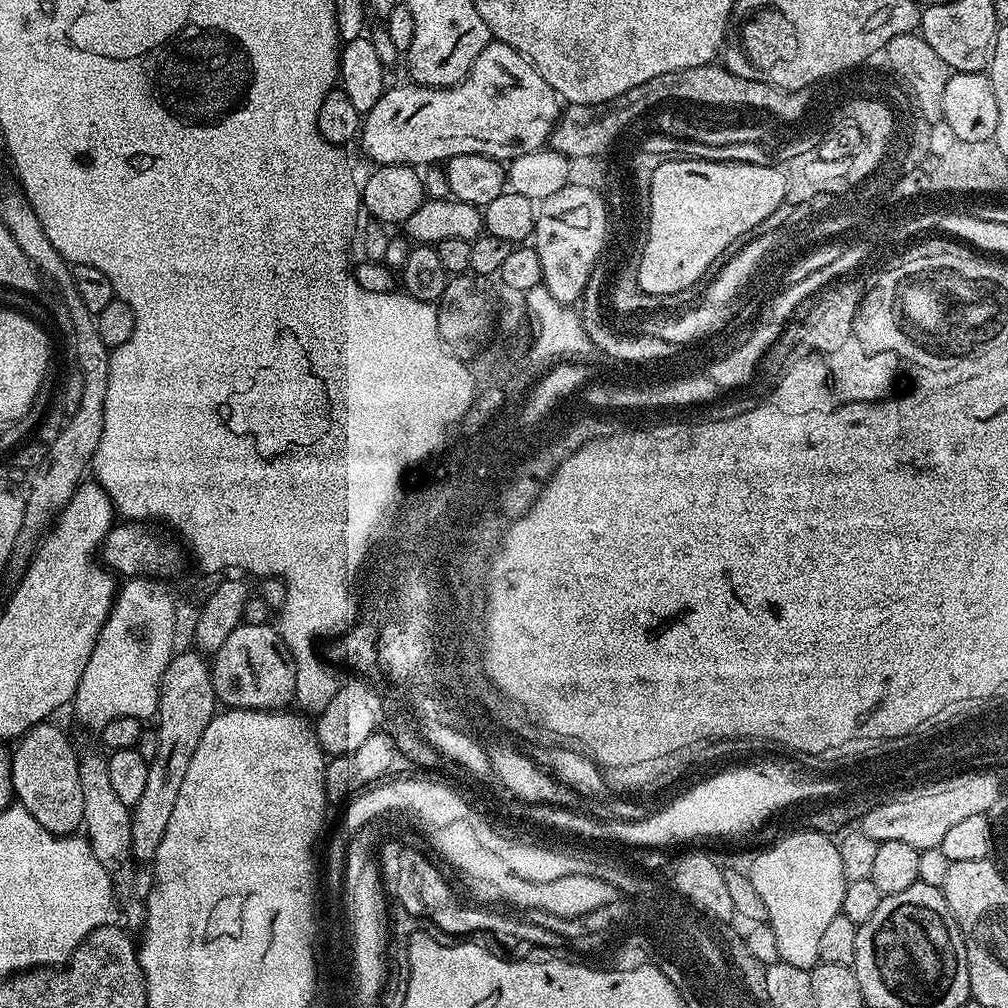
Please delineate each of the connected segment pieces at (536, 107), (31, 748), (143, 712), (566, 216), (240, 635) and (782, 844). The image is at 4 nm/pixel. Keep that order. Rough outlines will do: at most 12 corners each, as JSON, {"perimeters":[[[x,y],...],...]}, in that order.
{"perimeters":[[[489,42],[449,88],[389,87],[363,117],[373,165],[507,162],[562,101]],[[56,722],[19,737],[15,799],[38,826],[84,823],[78,748]],[[128,578],[74,709],[99,730],[148,722],[174,655],[176,600]],[[587,183],[539,201],[542,283],[562,304],[585,295],[604,208]],[[241,622],[211,657],[225,709],[275,712],[296,666],[271,623]],[[796,830],[746,873],[780,960],[815,968],[841,915],[837,841]]]}

